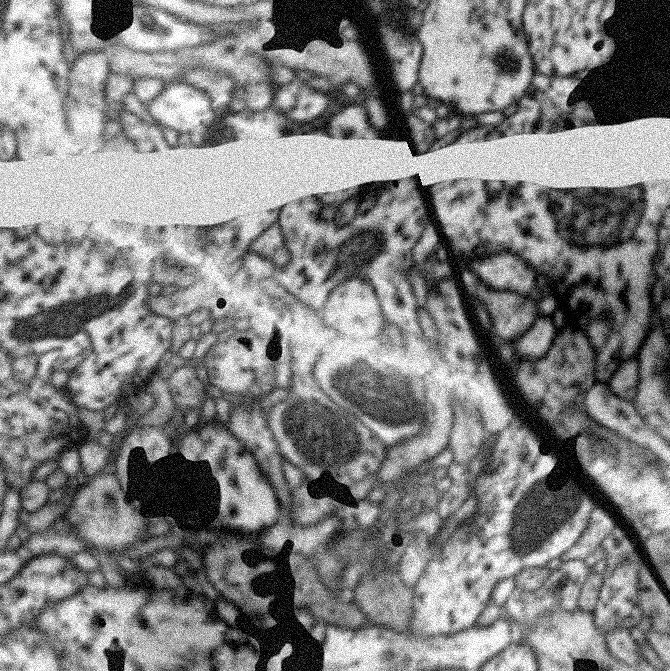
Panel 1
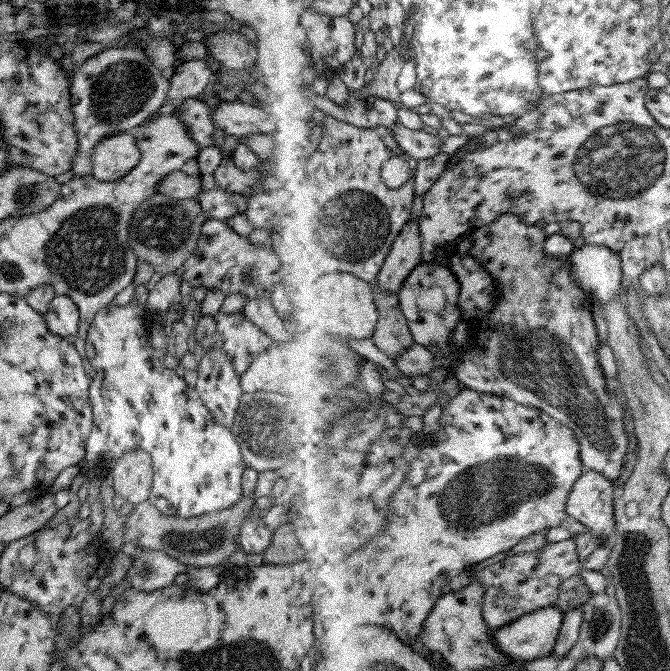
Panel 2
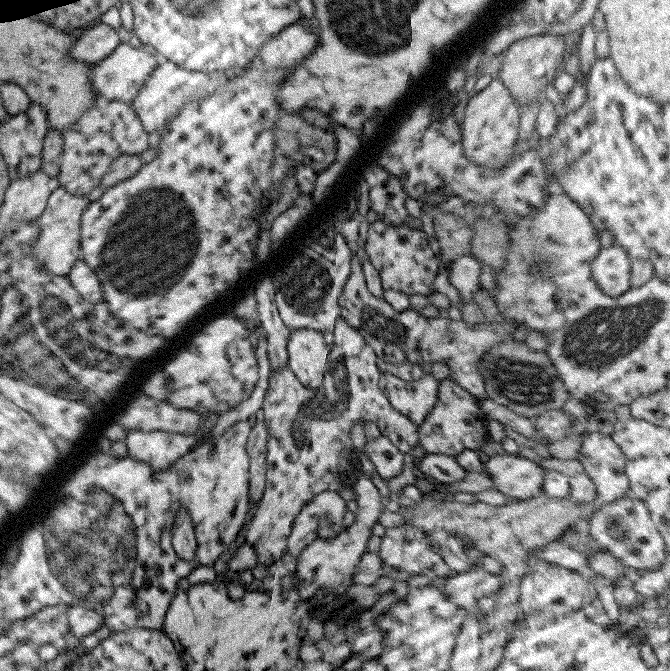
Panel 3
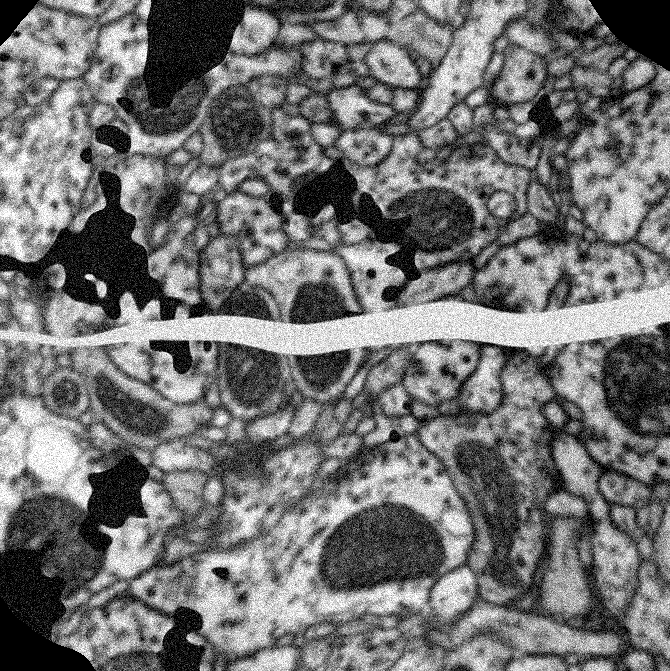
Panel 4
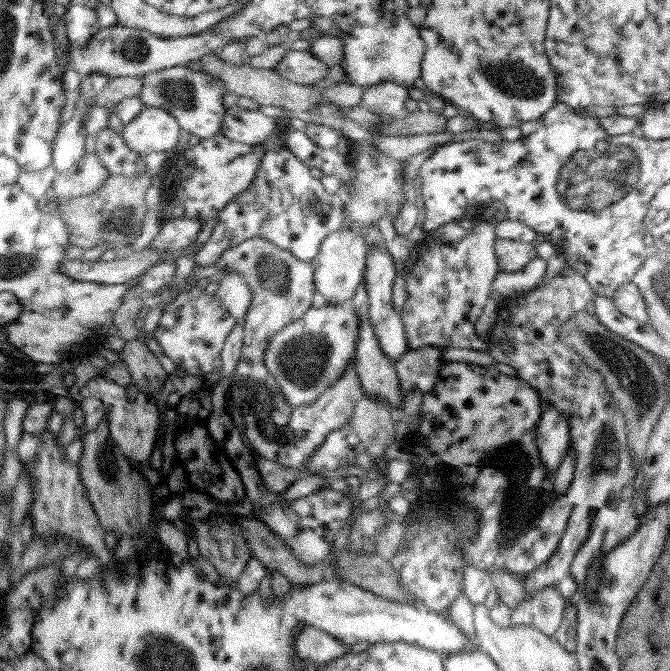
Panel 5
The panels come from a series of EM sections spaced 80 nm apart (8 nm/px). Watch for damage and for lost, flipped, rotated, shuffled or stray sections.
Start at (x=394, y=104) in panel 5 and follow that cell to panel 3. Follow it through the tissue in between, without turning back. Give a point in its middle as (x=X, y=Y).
(x=322, y=516)

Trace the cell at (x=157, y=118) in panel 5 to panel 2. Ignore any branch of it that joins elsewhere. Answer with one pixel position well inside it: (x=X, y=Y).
(x=238, y=120)

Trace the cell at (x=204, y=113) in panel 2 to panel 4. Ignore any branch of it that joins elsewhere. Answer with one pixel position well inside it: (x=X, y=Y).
(x=321, y=56)

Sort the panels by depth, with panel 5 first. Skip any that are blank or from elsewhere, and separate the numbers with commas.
5, 1, 3, 4, 2

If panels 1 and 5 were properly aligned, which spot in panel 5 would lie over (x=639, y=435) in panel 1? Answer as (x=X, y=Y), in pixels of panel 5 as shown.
(x=662, y=352)

